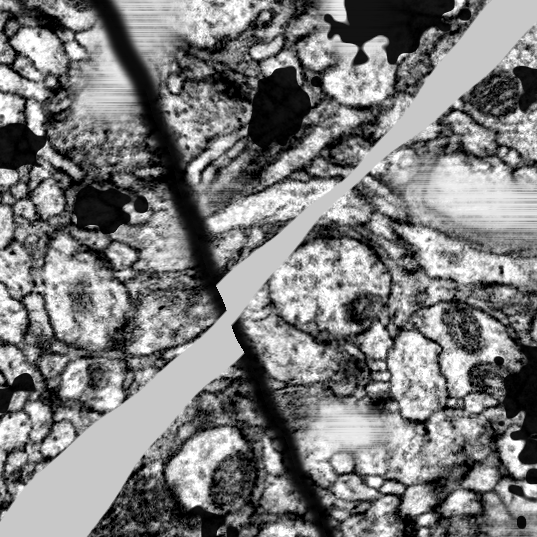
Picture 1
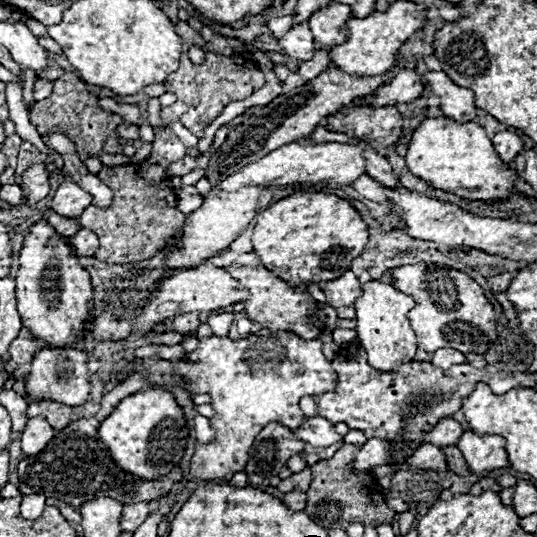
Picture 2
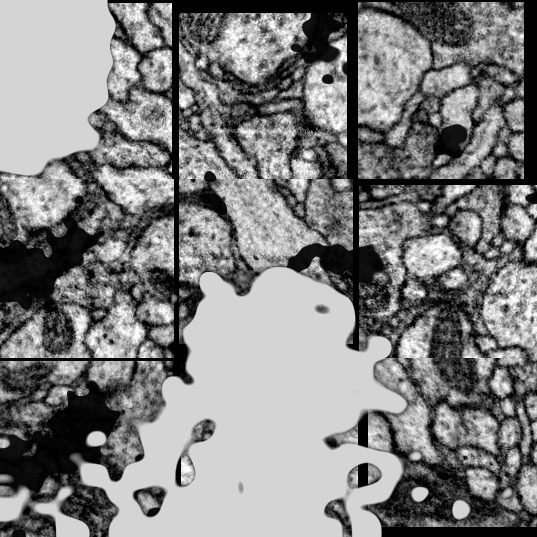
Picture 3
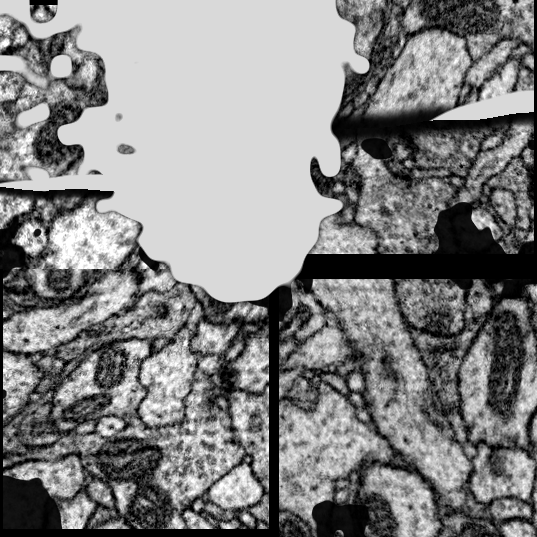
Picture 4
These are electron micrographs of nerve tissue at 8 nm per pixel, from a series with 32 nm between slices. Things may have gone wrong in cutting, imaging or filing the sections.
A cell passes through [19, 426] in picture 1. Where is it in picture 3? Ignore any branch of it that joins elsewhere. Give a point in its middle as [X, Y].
[529, 490]

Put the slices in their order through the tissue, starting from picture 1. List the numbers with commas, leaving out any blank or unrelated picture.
1, 2, 4, 3

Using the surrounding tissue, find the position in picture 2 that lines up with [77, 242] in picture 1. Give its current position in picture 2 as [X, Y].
[54, 227]

